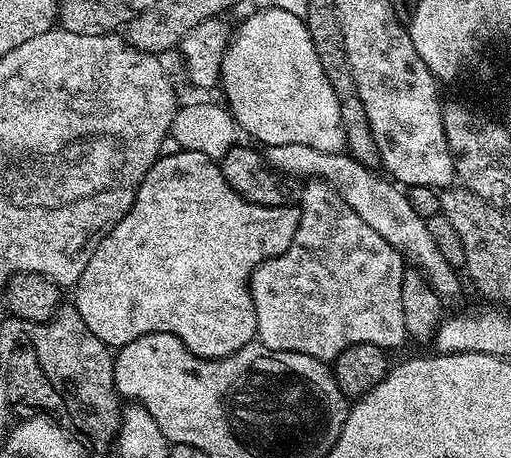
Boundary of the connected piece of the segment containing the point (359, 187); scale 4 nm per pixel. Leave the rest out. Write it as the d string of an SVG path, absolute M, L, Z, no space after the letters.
M277 143L268 145L265 149L268 165L276 169L278 173L284 173L287 177L300 179L318 179L326 185L332 185L338 191L345 203L392 245L396 251L402 253L404 258L414 268L420 269L428 279L428 282L444 299L455 297L459 293L459 277L456 266L450 265L437 251L437 243L433 243L433 235L429 235L427 218L417 215L409 203L406 192L394 180L386 176L378 177L376 170L357 163L346 152L330 153L329 151L317 151L313 147L305 147L305 143Z

